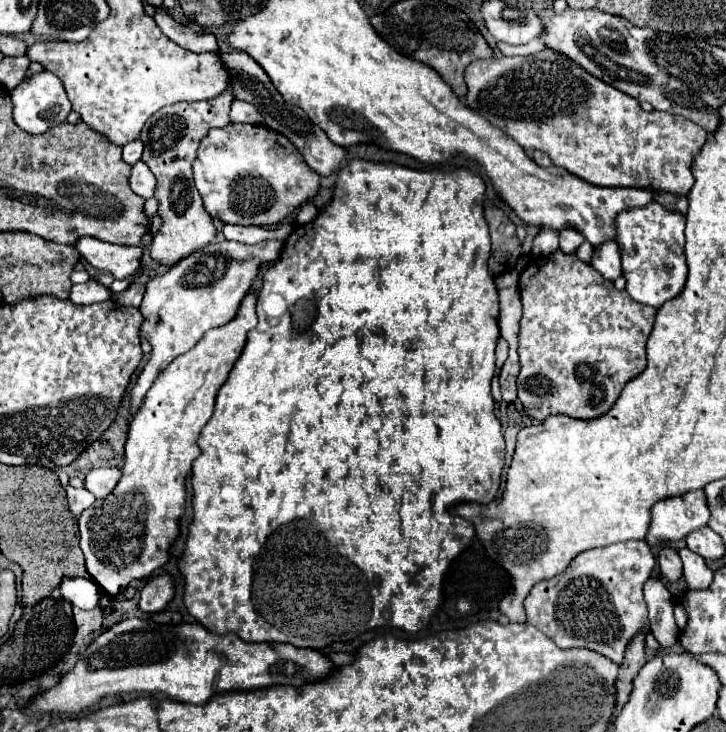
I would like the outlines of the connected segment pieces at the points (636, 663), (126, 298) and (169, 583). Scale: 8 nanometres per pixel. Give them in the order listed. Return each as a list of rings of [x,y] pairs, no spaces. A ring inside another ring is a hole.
[[[639,634],[637,638],[633,638],[633,642],[627,648],[623,666],[619,666],[619,682],[617,682],[617,708],[615,708],[615,716],[619,714],[619,710],[625,706],[625,702],[629,700],[631,688],[633,688],[633,680],[639,674],[639,670],[645,664],[645,636]]]
[[[133,282],[125,292],[113,294],[113,300],[119,302],[121,306],[139,306],[143,292],[145,292],[145,286],[141,282]]]
[[[157,574],[153,576],[141,590],[139,608],[143,612],[161,612],[175,596],[175,580],[171,574]]]

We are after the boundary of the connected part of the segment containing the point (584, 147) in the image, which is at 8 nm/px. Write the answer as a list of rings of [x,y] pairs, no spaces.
[[[541,50],[539,54],[535,56],[527,56],[527,58],[521,58],[521,56],[513,56],[513,58],[507,58],[507,56],[493,56],[493,58],[487,58],[487,60],[475,60],[467,66],[465,70],[465,84],[469,88],[467,92],[467,104],[477,110],[481,116],[485,116],[493,126],[501,128],[507,136],[511,136],[517,144],[521,144],[521,148],[531,154],[535,150],[541,150],[545,154],[549,154],[549,158],[553,160],[555,166],[559,168],[565,168],[567,172],[575,174],[577,178],[585,178],[585,182],[591,182],[595,186],[631,186],[631,188],[647,188],[647,190],[667,190],[667,192],[673,192],[673,194],[689,194],[691,186],[693,186],[693,174],[691,174],[691,164],[693,164],[693,158],[695,154],[701,150],[701,146],[705,144],[707,140],[707,130],[703,130],[701,126],[693,124],[691,120],[683,118],[683,116],[673,116],[673,114],[667,114],[667,112],[659,112],[659,110],[653,110],[653,112],[643,112],[639,102],[627,94],[623,94],[621,90],[601,82],[599,78],[587,74],[583,68],[579,68],[575,62],[571,62],[569,58],[553,52],[553,50]]]

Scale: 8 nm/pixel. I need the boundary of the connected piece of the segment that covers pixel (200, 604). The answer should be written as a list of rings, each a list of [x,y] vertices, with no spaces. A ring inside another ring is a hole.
[[[351,160],[347,166],[343,166],[337,174],[337,182],[333,188],[333,198],[329,202],[329,206],[319,212],[319,216],[309,222],[309,224],[301,224],[297,226],[291,236],[285,240],[283,250],[281,250],[281,258],[265,272],[263,276],[263,288],[259,292],[259,304],[257,304],[257,316],[259,316],[259,324],[257,328],[253,328],[249,332],[247,344],[241,352],[241,356],[237,358],[233,370],[229,372],[227,382],[221,386],[219,394],[217,394],[217,404],[215,404],[215,412],[211,416],[211,420],[205,424],[205,428],[199,434],[199,448],[201,448],[201,456],[193,462],[193,526],[189,528],[189,536],[187,536],[187,548],[185,554],[179,562],[179,568],[185,576],[185,606],[189,610],[189,614],[193,618],[197,618],[205,628],[209,628],[211,632],[217,634],[227,634],[233,632],[239,638],[243,638],[245,642],[287,642],[287,644],[295,644],[299,648],[325,648],[333,642],[347,642],[353,640],[355,636],[371,630],[371,628],[379,628],[379,626],[393,626],[393,628],[401,628],[405,632],[417,632],[421,630],[429,618],[433,616],[433,612],[439,608],[441,604],[441,582],[443,582],[443,574],[449,566],[449,562],[463,550],[469,546],[469,542],[475,538],[475,528],[471,522],[453,515],[449,512],[449,508],[457,502],[467,502],[467,488],[485,488],[485,504],[491,502],[499,490],[501,484],[501,468],[505,464],[505,440],[501,434],[501,424],[495,416],[495,402],[491,396],[491,380],[497,374],[497,366],[495,366],[495,344],[499,338],[499,326],[497,326],[497,316],[499,316],[499,294],[497,294],[497,286],[495,286],[495,278],[489,272],[487,260],[489,260],[489,252],[491,252],[491,236],[487,230],[487,220],[483,218],[483,194],[485,194],[485,182],[479,176],[479,172],[473,170],[461,170],[461,172],[437,172],[437,170],[413,170],[413,168],[405,168],[399,164],[387,164],[387,162],[367,162],[367,160]],[[269,294],[279,294],[285,302],[287,302],[287,310],[281,316],[269,316],[265,314],[261,302],[269,296]]]

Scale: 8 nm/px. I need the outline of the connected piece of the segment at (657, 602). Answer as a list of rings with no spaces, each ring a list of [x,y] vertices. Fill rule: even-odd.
[[[651,577],[644,585],[644,600],[649,610],[649,624],[651,634],[663,648],[671,648],[677,642],[679,628],[673,620],[675,602],[667,590],[666,584]]]

